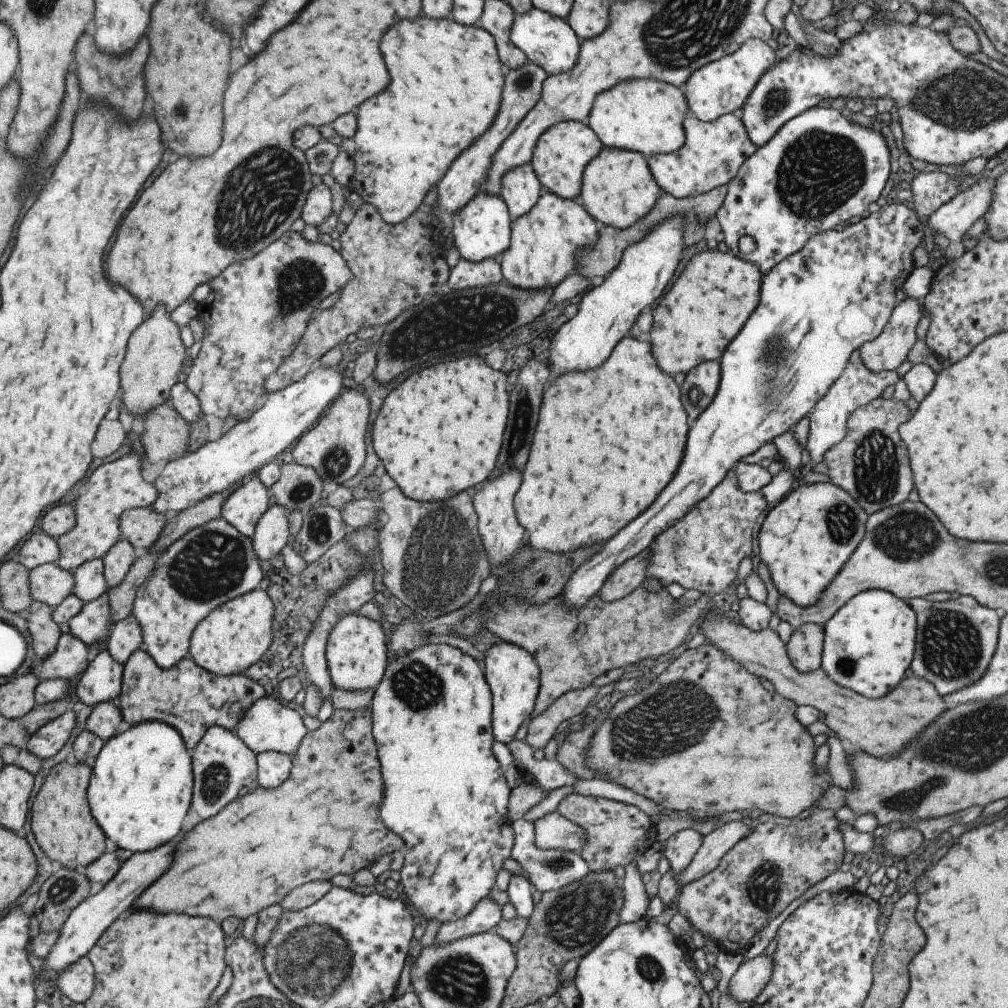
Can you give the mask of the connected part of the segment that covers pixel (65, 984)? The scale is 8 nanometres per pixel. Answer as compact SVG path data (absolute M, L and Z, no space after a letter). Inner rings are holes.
M83 955L71 961L56 976L58 989L73 1002L82 1004L94 989L94 970L89 959Z

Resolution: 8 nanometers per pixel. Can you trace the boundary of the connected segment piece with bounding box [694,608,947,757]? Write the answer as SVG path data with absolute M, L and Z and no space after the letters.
M712 608L695 626L694 633L703 634L704 643L713 645L719 652L739 663L747 672L773 684L774 691L791 700L797 706L809 705L820 714L820 721L839 740L857 751L874 757L898 755L906 744L914 739L937 715L945 709L941 697L925 679L903 677L885 695L868 699L852 690L840 687L831 680L821 667L800 673L793 668L786 655L786 645L772 629L750 631L741 623L724 616L724 611Z

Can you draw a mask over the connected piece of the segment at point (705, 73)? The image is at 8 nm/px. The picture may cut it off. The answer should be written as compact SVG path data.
M749 39L735 52L698 68L681 86L689 114L700 121L711 122L718 116L741 108L758 78L775 62L775 53L767 43L759 39Z

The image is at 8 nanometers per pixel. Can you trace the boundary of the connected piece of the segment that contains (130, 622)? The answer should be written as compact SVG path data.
M131 614L116 622L106 638L106 649L111 658L123 665L130 654L142 644L142 634L137 619Z

